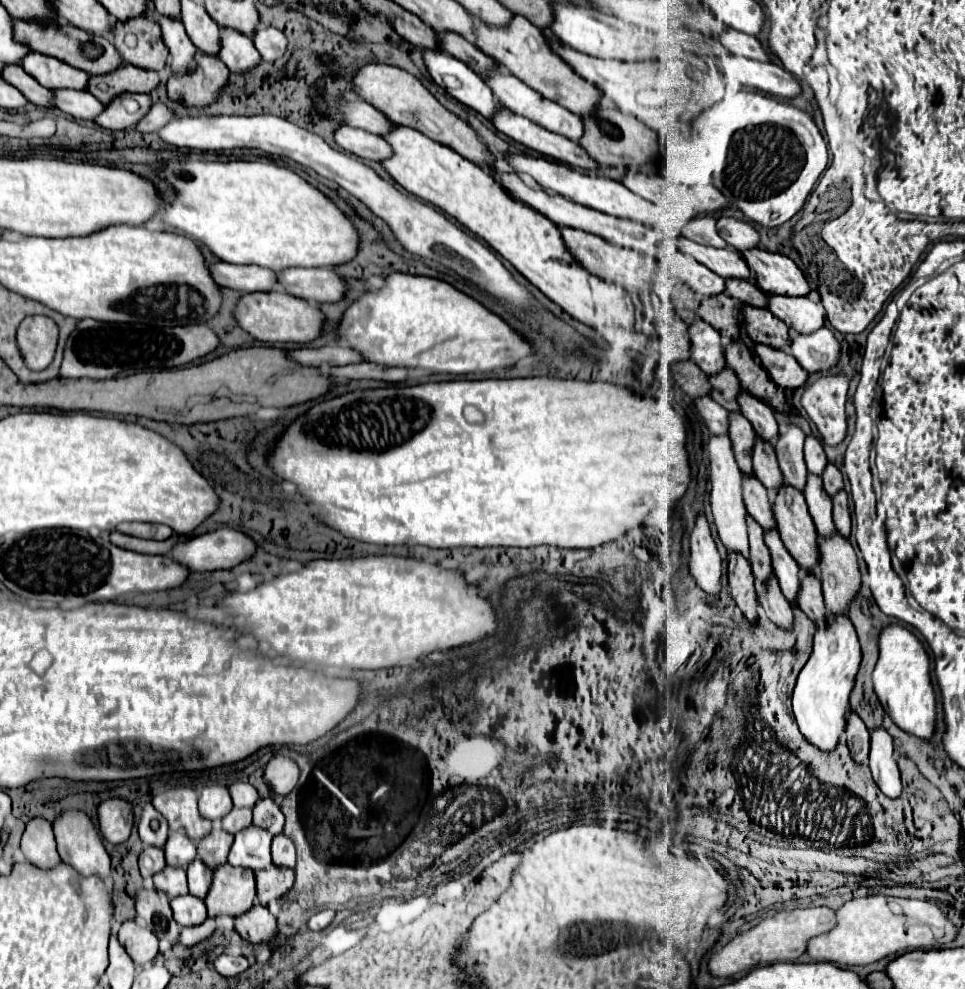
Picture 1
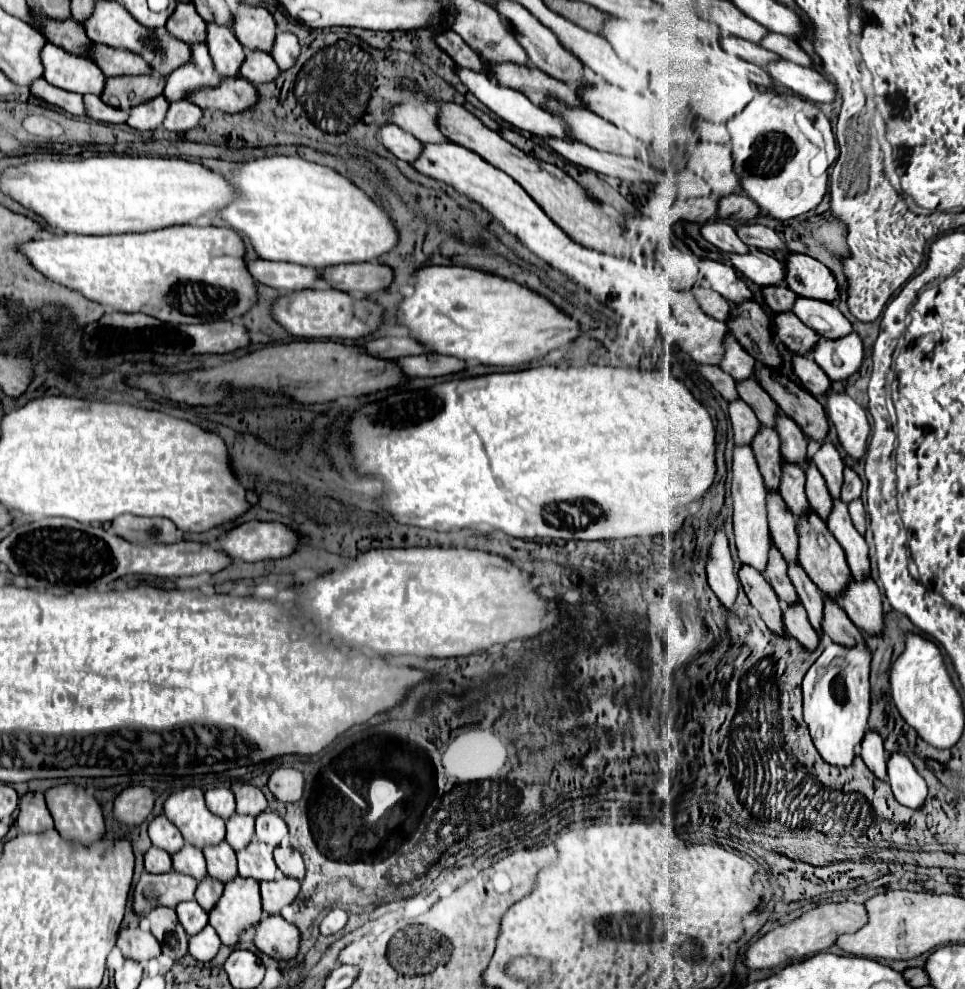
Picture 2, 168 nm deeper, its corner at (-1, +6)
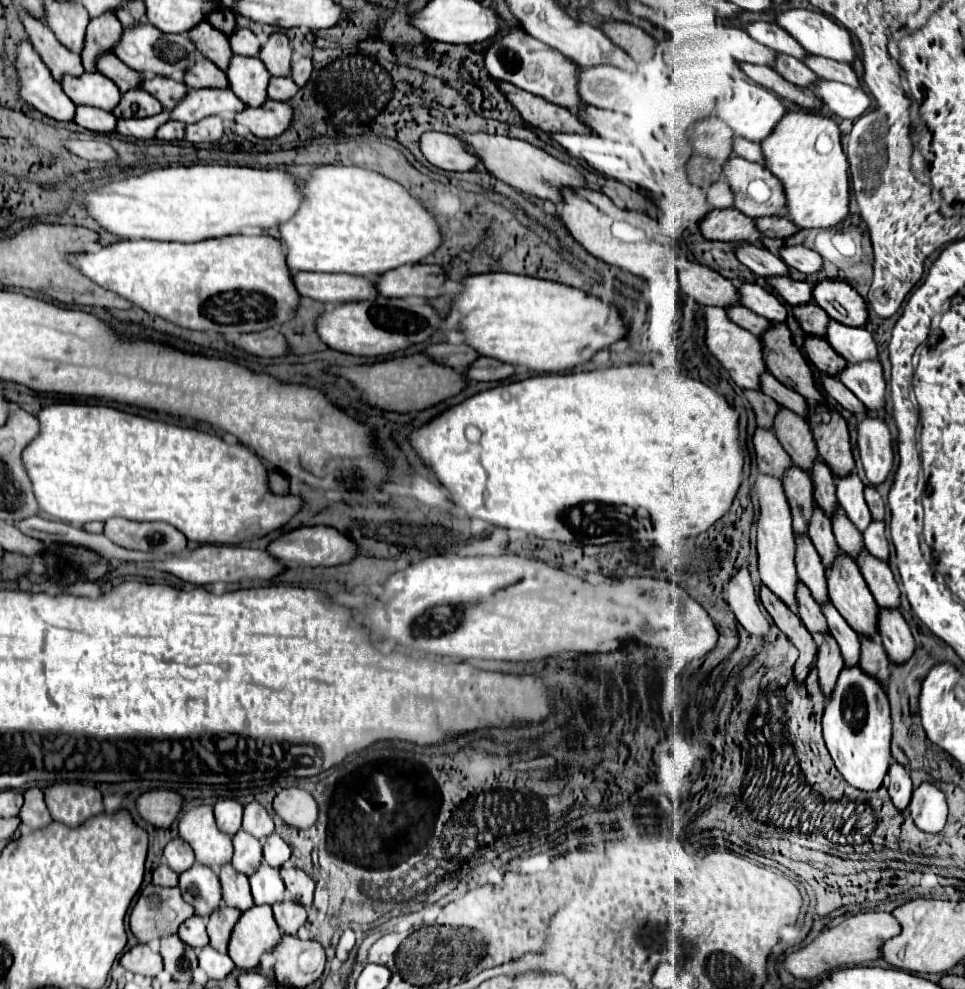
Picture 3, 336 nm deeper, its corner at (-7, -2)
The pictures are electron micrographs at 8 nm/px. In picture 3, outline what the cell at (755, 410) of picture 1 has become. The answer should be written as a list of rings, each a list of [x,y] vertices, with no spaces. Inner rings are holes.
[[[816,459],[816,463],[812,463],[812,471],[808,471],[812,485],[814,485],[814,499],[816,503],[826,511],[826,515],[832,513],[832,509],[836,507],[836,485],[834,485],[834,473],[830,471],[830,467]]]

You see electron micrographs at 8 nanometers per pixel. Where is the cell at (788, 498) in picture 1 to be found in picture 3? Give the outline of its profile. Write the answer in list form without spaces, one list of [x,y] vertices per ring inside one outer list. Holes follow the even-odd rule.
[[[842,553],[836,555],[834,563],[826,569],[826,583],[828,583],[828,597],[830,597],[830,603],[838,609],[838,613],[846,619],[846,623],[858,631],[860,635],[868,635],[868,637],[874,637],[876,635],[876,615],[878,615],[878,605],[856,565],[856,561]]]

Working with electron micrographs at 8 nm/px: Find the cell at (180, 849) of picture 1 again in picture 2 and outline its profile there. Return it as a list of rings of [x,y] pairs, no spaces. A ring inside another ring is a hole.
[[[188,843],[172,855],[172,863],[174,863],[174,871],[182,873],[182,875],[190,875],[196,881],[202,881],[206,877],[206,861],[200,849],[190,847]]]

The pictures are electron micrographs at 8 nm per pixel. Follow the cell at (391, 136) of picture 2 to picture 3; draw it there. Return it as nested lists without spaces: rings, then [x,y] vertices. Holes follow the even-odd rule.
[[[426,131],[420,137],[418,145],[426,161],[444,171],[468,171],[478,163],[478,159],[472,153],[460,147],[462,143],[456,137],[446,133]]]

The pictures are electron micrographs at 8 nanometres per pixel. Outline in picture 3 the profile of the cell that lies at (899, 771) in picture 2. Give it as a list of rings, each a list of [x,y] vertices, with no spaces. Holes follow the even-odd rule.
[[[922,781],[918,787],[914,787],[908,811],[916,827],[926,833],[938,833],[946,825],[946,797],[936,785],[928,781]]]

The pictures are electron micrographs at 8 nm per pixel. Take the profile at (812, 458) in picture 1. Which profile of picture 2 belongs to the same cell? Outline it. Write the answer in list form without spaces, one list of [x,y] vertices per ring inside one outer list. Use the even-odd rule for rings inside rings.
[[[826,441],[822,443],[822,447],[816,451],[816,455],[812,457],[814,465],[820,469],[820,473],[826,479],[828,491],[834,499],[840,499],[840,489],[842,489],[842,475],[844,475],[844,461],[838,453],[838,449]]]

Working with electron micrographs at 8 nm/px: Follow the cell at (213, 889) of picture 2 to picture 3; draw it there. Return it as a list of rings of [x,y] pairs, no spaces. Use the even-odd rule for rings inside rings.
[[[218,907],[210,917],[208,917],[208,937],[210,937],[210,945],[222,953],[226,953],[228,947],[228,937],[232,927],[236,925],[240,917],[240,911],[232,909],[232,907]]]

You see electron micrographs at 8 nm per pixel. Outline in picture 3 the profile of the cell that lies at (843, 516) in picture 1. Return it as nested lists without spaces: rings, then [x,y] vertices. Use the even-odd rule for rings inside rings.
[[[872,521],[872,523],[864,529],[862,537],[864,537],[866,549],[868,549],[872,555],[876,555],[876,557],[882,559],[882,561],[888,561],[888,541],[886,541],[886,537],[884,537],[884,523],[882,523],[882,521]]]

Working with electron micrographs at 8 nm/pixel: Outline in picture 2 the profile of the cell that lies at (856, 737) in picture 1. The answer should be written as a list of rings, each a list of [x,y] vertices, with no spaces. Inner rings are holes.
[[[870,731],[866,733],[866,739],[862,741],[860,757],[880,781],[888,781],[888,773],[886,773],[888,757],[886,757],[886,751],[882,745],[882,737],[878,733],[870,733]]]

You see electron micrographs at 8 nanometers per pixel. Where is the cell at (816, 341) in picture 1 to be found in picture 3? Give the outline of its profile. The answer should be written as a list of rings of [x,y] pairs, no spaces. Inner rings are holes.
[[[878,361],[848,363],[836,375],[868,409],[878,411],[884,407],[886,383],[882,377],[882,367]]]

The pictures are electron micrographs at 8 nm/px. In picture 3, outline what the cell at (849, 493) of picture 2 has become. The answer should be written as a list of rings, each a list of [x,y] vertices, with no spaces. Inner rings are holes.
[[[868,485],[868,487],[864,489],[864,497],[866,497],[866,503],[868,503],[868,509],[870,509],[872,517],[878,519],[878,521],[882,521],[882,519],[884,519],[884,513],[886,513],[886,505],[884,505],[882,497],[878,495],[878,491]]]

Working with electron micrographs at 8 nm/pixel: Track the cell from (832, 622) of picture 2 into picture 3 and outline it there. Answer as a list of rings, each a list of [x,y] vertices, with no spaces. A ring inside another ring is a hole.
[[[860,635],[860,663],[858,667],[876,677],[882,685],[888,681],[888,673],[890,673],[890,659],[882,647],[882,643],[874,641],[872,637],[864,637]]]

